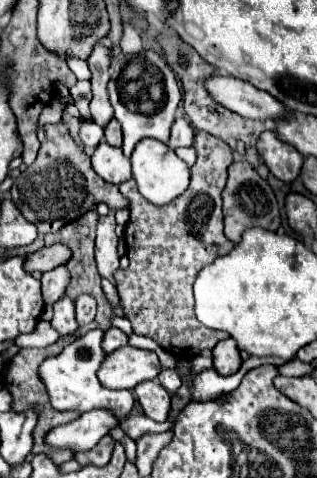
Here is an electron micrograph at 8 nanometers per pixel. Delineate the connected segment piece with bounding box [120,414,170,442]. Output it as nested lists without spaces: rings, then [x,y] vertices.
[[[140,414],[140,416],[128,416],[128,418],[120,420],[120,422],[122,422],[124,434],[126,434],[128,438],[132,438],[134,442],[136,442],[140,436],[144,436],[144,434],[164,432],[164,430],[170,428],[170,420],[166,420],[166,422],[154,422],[154,420],[146,418],[144,414]]]

